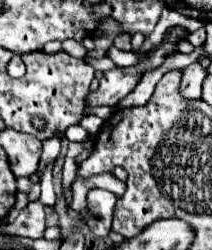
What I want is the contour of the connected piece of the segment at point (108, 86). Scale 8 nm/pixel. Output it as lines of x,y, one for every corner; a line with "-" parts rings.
173,28
173,34
169,38
165,38
163,46
157,46
151,50
149,60
143,60
131,68
113,68
113,70
105,72
99,88
91,90
87,94
85,108
97,108
97,106
111,106
113,108
121,98
125,98
135,88
135,84
139,82
143,72
159,66
167,54
177,52
175,42
179,38
185,38
185,34
179,28

